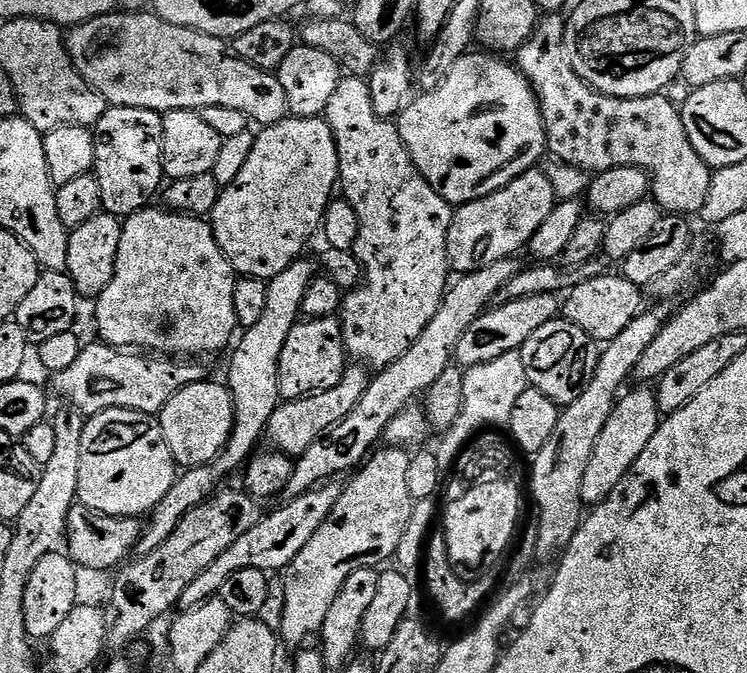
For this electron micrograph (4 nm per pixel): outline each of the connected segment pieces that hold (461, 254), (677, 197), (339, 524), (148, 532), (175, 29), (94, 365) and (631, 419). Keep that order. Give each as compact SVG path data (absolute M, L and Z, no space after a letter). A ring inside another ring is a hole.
M535 167L514 178L504 188L486 198L459 205L452 213L446 250L451 271L456 274L482 270L490 262L515 257L527 249L530 238L538 234L538 226L550 218L550 210L558 203L554 188L544 172Z
M548 14L537 23L531 38L514 53L515 67L529 84L540 104L544 128L547 130L549 153L564 164L581 168L589 174L605 172L622 165L640 168L648 173L650 192L653 201L668 214L691 216L699 213L705 204L709 190L712 170L693 148L686 134L685 124L681 120L679 107L669 102L667 95L647 96L638 99L614 99L593 91L592 87L574 74L566 63L564 55L565 17L560 14Z
M384 446L373 451L351 477L353 480L341 487L338 502L326 522L318 526L318 534L302 546L298 558L294 558L292 565L283 573L284 609L278 629L283 643L285 640L288 644L300 644L296 646L307 645L311 641L308 639L311 636L313 639L326 622L326 614L330 606L334 606L334 598L338 598L338 590L342 590L342 582L346 582L354 570L379 569L384 566L380 564L395 557L414 507L406 486L406 470L410 467L412 456L404 452L407 451L400 446Z
M308 258L298 259L290 266L286 266L282 274L267 281L266 310L262 313L262 319L255 326L243 329L242 335L231 349L232 361L228 364L226 387L234 402L232 436L226 442L224 449L209 464L189 468L177 475L174 486L170 486L166 498L162 498L160 505L152 509L147 517L148 524L146 520L143 525L142 535L135 549L139 555L145 556L158 550L158 546L162 546L162 542L166 542L166 538L170 538L170 534L178 530L182 518L186 518L186 514L199 504L211 500L217 489L223 485L220 483L227 476L234 475L236 471L237 475L261 447L260 439L262 441L265 439L270 414L274 414L274 410L282 402L278 386L278 362L282 358L282 346L286 346L290 330L294 330L294 326L301 319L302 298L306 298L310 282L318 275L317 265L313 261L312 264Z
M113 10L107 16L83 20L67 33L66 43L68 56L78 74L82 74L85 82L114 108L141 108L163 114L206 106L230 106L233 110L242 110L256 126L277 124L290 115L286 90L282 90L276 72L263 72L242 62L219 36L208 36L205 32L171 24L148 10Z
M95 342L96 344L85 343L78 354L78 362L69 366L66 370L55 373L56 388L65 396L71 407L77 408L86 418L97 416L111 408L125 408L135 412L147 412L158 414L182 390L191 384L201 383L205 379L203 363L192 358L165 358L159 354L137 354L132 350L121 350L112 347L110 344Z
M648 386L636 387L640 388L634 389L633 392L625 391L617 399L610 418L606 418L606 426L602 426L602 434L598 434L598 442L594 442L594 454L590 454L586 474L582 474L580 499L585 505L595 506L608 499L614 486L618 486L618 482L626 478L638 454L646 450L646 442L650 442L650 438L654 438L654 434L660 429L662 413L655 391Z

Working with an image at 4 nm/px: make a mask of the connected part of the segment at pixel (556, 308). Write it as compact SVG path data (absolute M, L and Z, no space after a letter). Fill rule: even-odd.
M537 294L534 298L518 298L518 302L506 302L506 306L489 307L462 334L462 342L458 342L455 363L467 370L474 366L482 366L482 362L494 362L494 358L502 358L502 354L518 352L524 343L535 334L546 322L557 319L561 315L562 304L556 296Z

